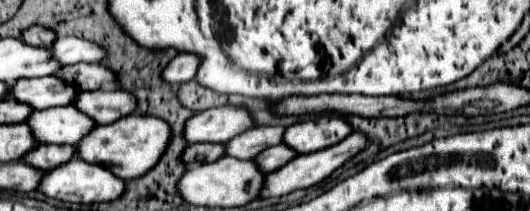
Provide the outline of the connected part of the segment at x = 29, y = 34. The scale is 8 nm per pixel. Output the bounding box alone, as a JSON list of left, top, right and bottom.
[23,25,57,47]

